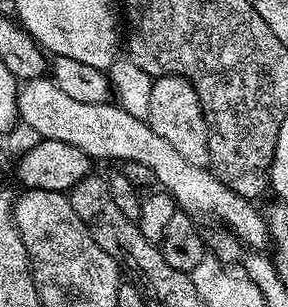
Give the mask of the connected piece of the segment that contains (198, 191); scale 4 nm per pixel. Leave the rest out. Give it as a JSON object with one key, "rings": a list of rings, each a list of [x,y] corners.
{"rings":[[[52,77],[28,79],[18,92],[18,112],[20,121],[35,128],[38,139],[66,141],[74,145],[92,160],[114,158],[118,164],[138,162],[151,168],[154,183],[160,184],[176,200],[180,209],[191,215],[197,210],[206,210],[217,218],[222,218],[230,234],[240,238],[246,247],[261,252],[270,245],[269,228],[265,224],[265,214],[257,211],[250,199],[239,196],[227,188],[204,166],[192,166],[150,128],[148,121],[131,116],[119,104],[112,101],[99,104],[83,104],[83,100],[71,100],[61,86],[53,83]]]}

